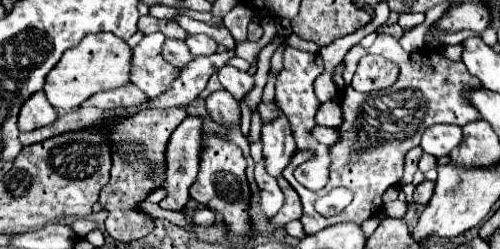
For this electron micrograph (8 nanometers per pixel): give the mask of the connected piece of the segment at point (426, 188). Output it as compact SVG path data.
M422 181L414 189L414 201L420 203L420 205L426 205L430 201L432 193L434 193L434 181Z

